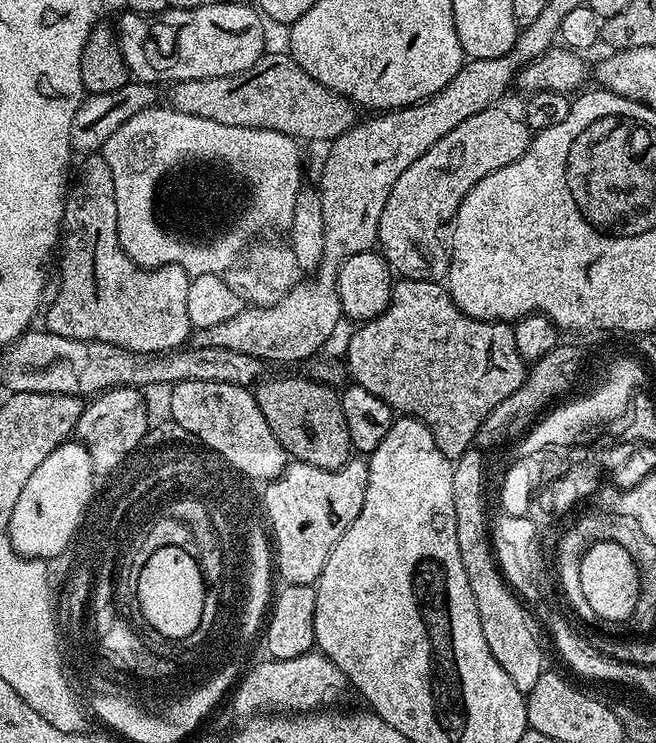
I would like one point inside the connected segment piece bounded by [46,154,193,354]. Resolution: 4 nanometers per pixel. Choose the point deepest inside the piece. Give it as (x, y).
(104, 296)

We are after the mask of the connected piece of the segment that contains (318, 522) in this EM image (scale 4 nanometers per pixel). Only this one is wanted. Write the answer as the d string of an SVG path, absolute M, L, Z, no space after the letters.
M350 458L347 462L344 463L343 466L341 466L340 468L335 468L334 470L322 470L318 466L310 466L309 464L307 464L306 462L302 462L301 460L292 460L291 462L288 462L288 463L286 463L286 465L284 465L284 469L282 470L282 479L280 480L280 483L273 484L272 489L268 493L268 498L271 502L274 503L274 507L276 510L276 514L273 517L273 519L274 519L275 525L276 525L277 540L279 540L279 544L280 544L280 557L278 557L278 559L276 559L276 561L274 562L274 568L275 568L275 571L278 573L278 576L279 576L278 571L280 571L280 576L282 578L281 581L283 581L284 584L315 585L316 580L322 574L322 566L326 566L326 558L330 558L330 550L334 550L334 546L338 542L338 538L342 538L342 534L346 534L346 530L350 526L350 522L354 522L354 518L358 518L358 514L362 510L362 502L366 498L366 482L367 481L368 481L368 462L367 462L367 459L364 459L364 458Z

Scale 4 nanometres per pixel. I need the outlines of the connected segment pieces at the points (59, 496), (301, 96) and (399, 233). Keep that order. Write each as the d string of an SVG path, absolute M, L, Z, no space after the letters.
M79 442L59 444L46 459L42 466L30 474L26 487L14 506L14 514L10 514L7 538L20 556L31 560L51 561L58 555L64 554L69 547L73 528L80 520L81 507L86 498L86 472L72 472L80 476L64 476L64 454L78 456L88 451Z
M269 51L261 56L250 70L230 74L222 78L178 80L171 85L171 107L182 114L194 114L198 118L210 118L210 122L222 122L226 126L250 126L265 128L291 136L297 142L324 140L331 142L346 134L358 122L357 105L334 90L322 86L287 51Z
M493 106L474 114L474 118L466 118L446 138L438 138L418 162L413 162L398 177L398 182L390 190L390 198L386 198L386 206L382 210L382 218L378 226L378 248L388 267L397 277L406 280L435 280L443 281L448 275L448 261L450 259L450 244L446 233L456 219L456 211L466 198L469 190L486 174L494 174L494 170L502 170L502 166L510 166L522 154L526 154L533 133L520 116L511 116L504 106Z

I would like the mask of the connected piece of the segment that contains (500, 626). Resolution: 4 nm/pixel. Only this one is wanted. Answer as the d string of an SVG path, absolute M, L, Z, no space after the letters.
M469 450L455 461L452 466L454 478L454 526L458 530L458 554L462 554L462 566L466 566L466 578L470 578L470 594L474 594L474 606L478 606L478 618L482 622L482 634L486 634L486 646L490 646L490 654L498 658L498 666L510 674L514 686L527 694L538 682L538 678L546 670L544 664L544 648L540 645L540 628L536 620L527 612L525 601L512 591L512 585L504 578L504 573L497 563L490 539L490 517L488 508L484 505L484 460L476 453Z

